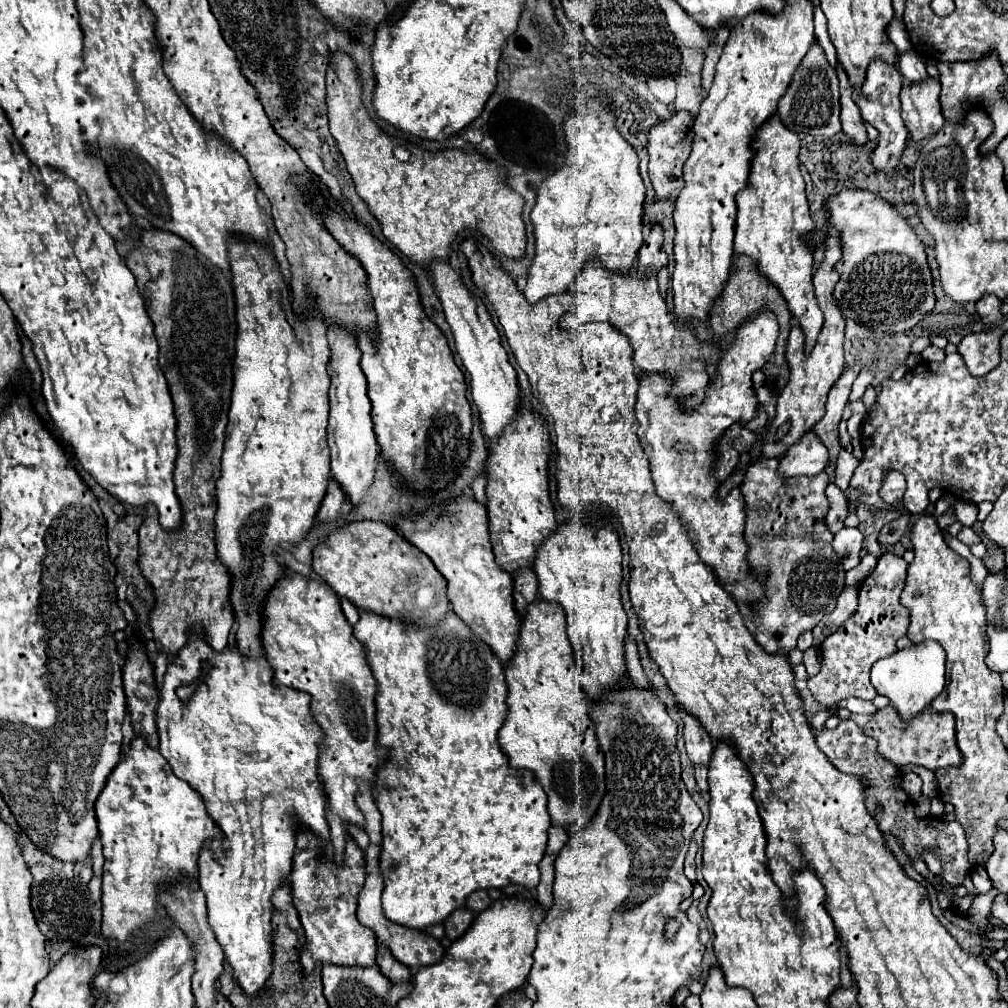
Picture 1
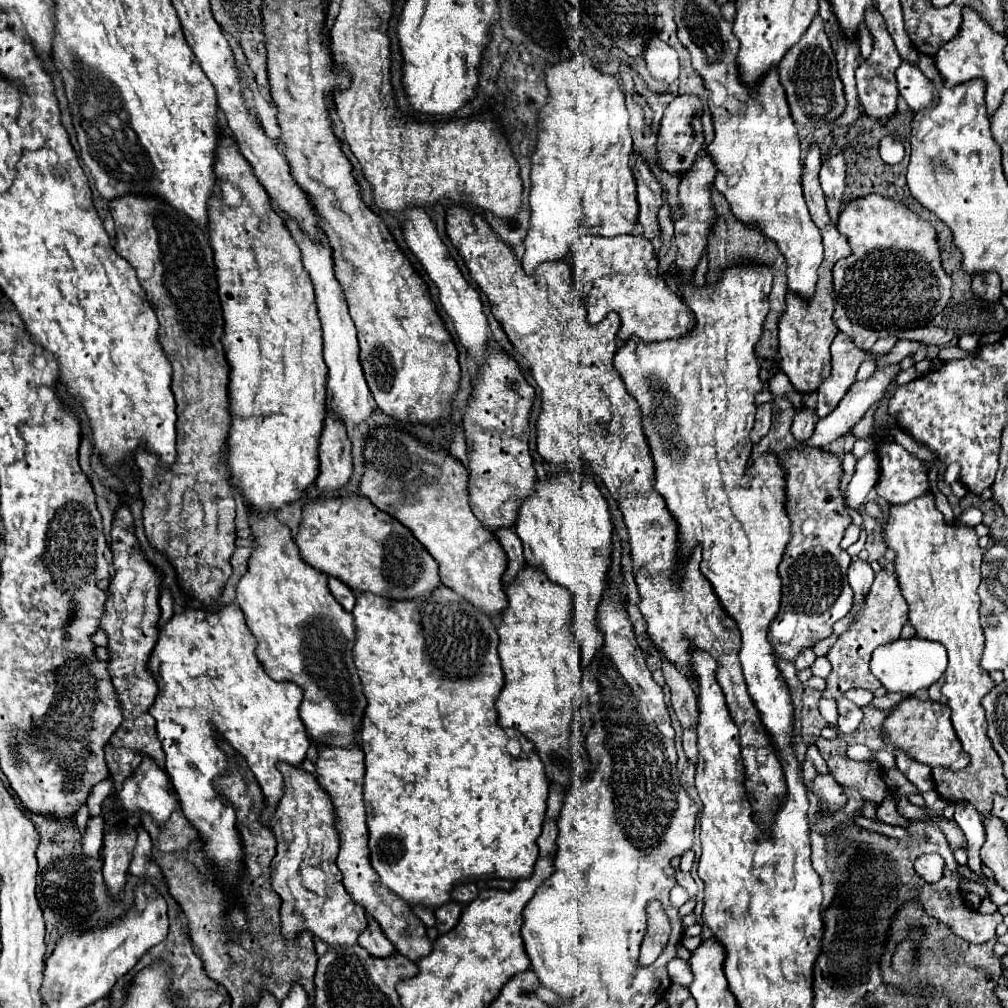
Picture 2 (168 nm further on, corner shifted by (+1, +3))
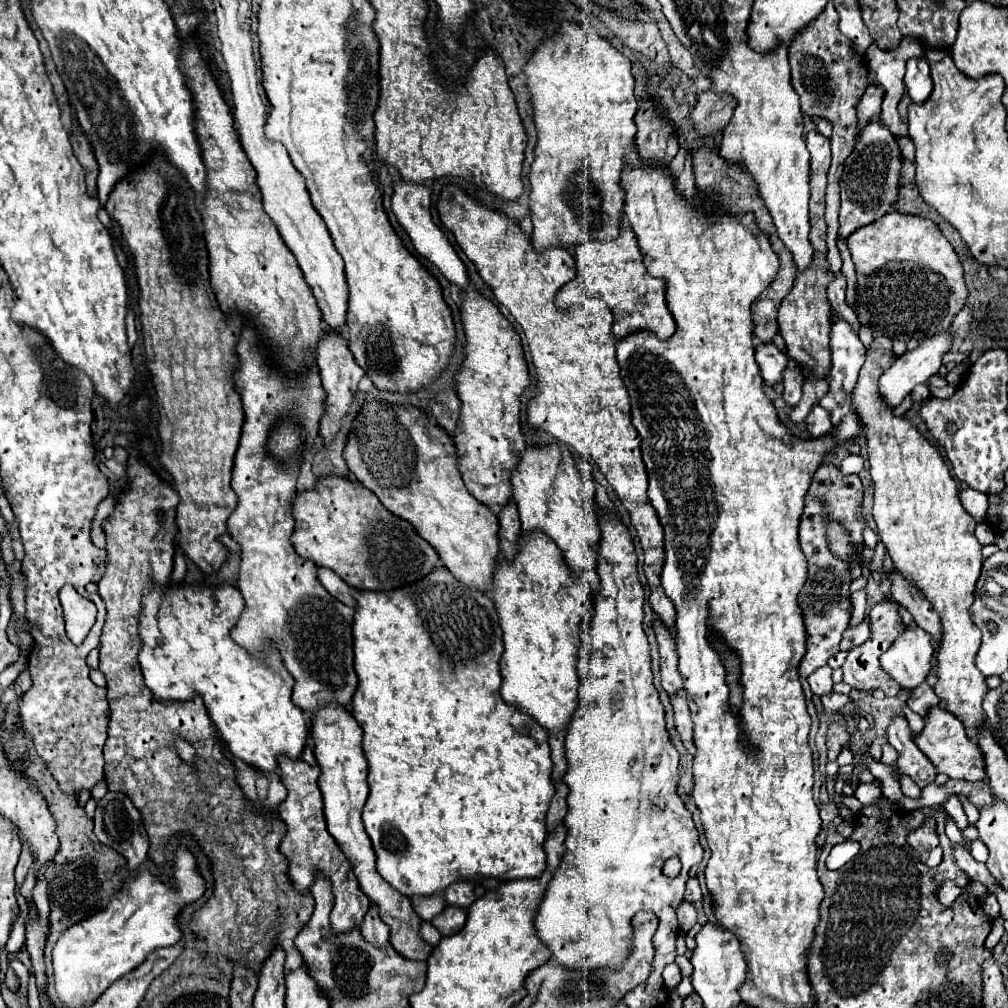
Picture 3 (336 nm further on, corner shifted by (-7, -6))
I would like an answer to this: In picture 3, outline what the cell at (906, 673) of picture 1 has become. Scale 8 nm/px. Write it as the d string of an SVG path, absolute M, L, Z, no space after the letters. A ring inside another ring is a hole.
M906 627L904 635L880 657L880 665L902 689L912 691L930 675L932 659L934 647L930 635L920 627Z

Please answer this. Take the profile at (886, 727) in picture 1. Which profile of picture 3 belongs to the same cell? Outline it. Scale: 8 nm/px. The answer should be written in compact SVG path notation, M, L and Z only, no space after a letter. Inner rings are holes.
M932 707L924 721L926 721L926 725L924 725L924 729L920 733L914 735L914 743L930 759L930 763L938 769L938 773L944 773L950 779L966 779L966 781L982 781L982 779L986 779L984 755L974 745L974 741L966 735L960 719L956 719L954 715L950 715L942 707Z

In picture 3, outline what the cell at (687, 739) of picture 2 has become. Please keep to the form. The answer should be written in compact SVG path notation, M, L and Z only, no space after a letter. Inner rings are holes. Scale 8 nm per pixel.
M678 691L678 695L670 697L672 705L674 705L674 719L676 719L676 729L684 741L684 745L688 747L690 753L694 753L694 723L690 717L690 709L688 709L688 699L686 699L686 691Z

